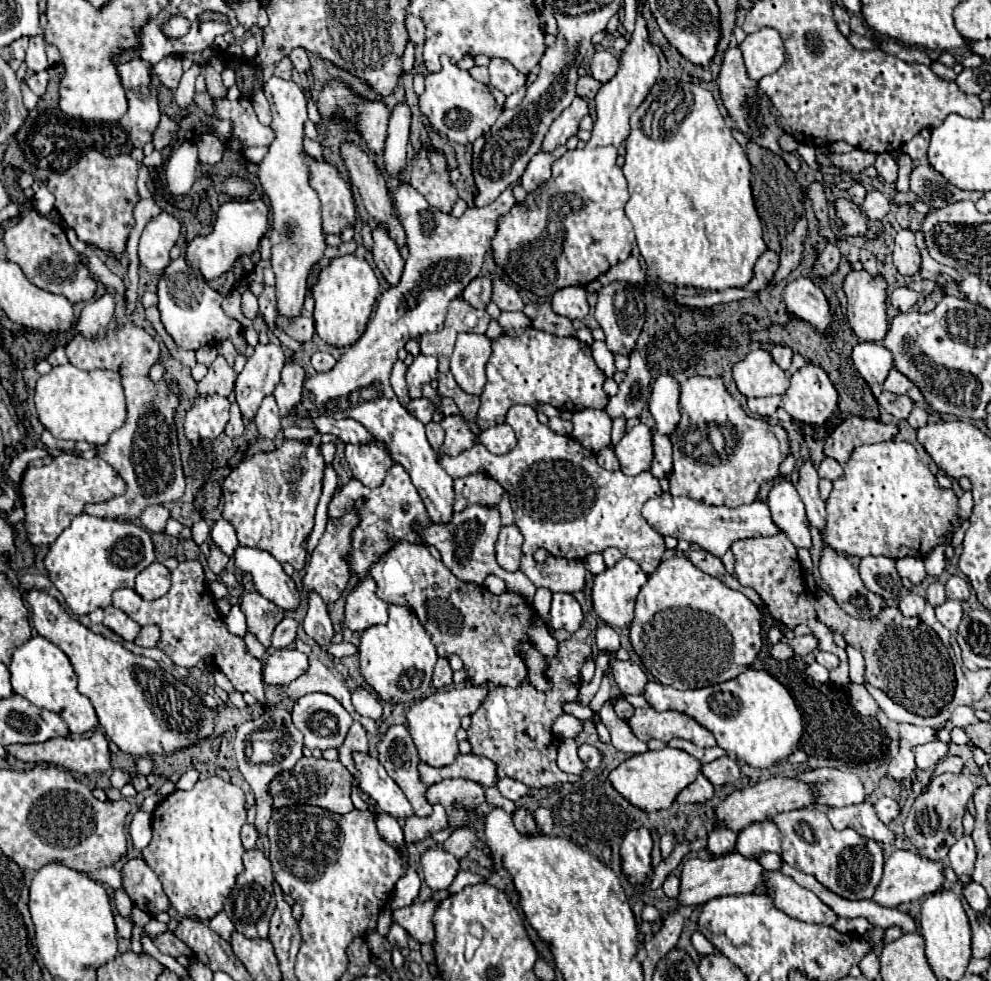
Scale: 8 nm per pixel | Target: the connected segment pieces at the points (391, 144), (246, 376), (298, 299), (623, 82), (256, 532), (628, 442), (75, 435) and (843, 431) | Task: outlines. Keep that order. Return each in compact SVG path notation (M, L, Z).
M397 105L389 119L387 141L385 141L385 169L397 179L407 163L407 141L409 141L409 125L411 125L411 109L407 105Z
M257 345L255 353L247 359L243 371L235 381L235 401L243 419L253 421L265 395L271 395L279 383L285 363L285 353L279 345Z
M277 75L269 77L263 85L265 95L271 103L273 123L277 139L269 145L267 155L259 163L259 183L265 195L271 201L273 223L271 223L271 267L277 277L277 305L279 313L285 317L301 315L305 293L307 293L307 275L311 267L323 257L325 235L321 231L321 203L317 193L309 187L307 163L301 155L303 151L303 123L307 121L307 101L299 85L291 79L281 79Z
M641 5L637 13L639 15L637 15L635 31L627 49L621 55L619 71L611 81L607 81L599 89L595 97L597 119L591 131L591 139L585 143L585 149L567 151L563 157L559 157L551 165L551 179L545 185L537 187L537 191L527 195L521 207L519 203L515 203L513 211L501 215L501 219L497 221L497 235L493 237L491 243L491 257L495 265L503 269L505 277L509 277L517 287L527 289L543 299L551 299L553 293L563 287L571 287L571 285L585 287L587 283L595 281L609 267L613 267L619 261L625 261L631 255L631 247L635 243L633 225L623 211L625 203L629 201L627 181L623 177L621 167L615 165L615 159L617 159L617 147L621 145L621 141L629 137L629 115L645 101L659 75L659 59L647 39L647 25L645 19L641 17Z
M283 439L281 447L273 451L259 451L247 459L243 459L223 481L223 519L235 527L239 545L257 547L269 551L279 563L291 563L295 571L305 567L307 559L307 537L313 531L315 507L321 497L325 461L319 445L313 441L293 441Z
M639 423L615 445L617 459L621 463L621 471L627 475L639 475L647 471L653 461L653 433L647 425Z
M71 363L53 367L51 373L37 379L35 407L41 425L53 437L87 441L91 445L107 443L109 435L119 429L127 417L121 377L117 373L105 369L95 369L87 373Z
M849 417L845 419L825 441L825 455L837 459L841 465L847 463L851 451L863 443L881 443L893 439L897 433L895 425L885 425L875 419Z

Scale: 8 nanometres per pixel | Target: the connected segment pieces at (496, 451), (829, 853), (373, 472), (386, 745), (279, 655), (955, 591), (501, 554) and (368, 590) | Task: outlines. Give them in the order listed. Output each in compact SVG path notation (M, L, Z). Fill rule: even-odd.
M501 423L501 425L493 425L485 431L479 433L479 443L483 443L487 447L487 451L491 451L493 455L505 455L509 453L515 445L517 445L517 439L515 439L515 433L513 429L507 425L507 423Z
M803 807L795 811L787 811L775 815L771 819L779 831L783 841L783 861L791 867L813 875L819 883L823 883L829 891L845 897L845 899L871 899L875 887L883 875L883 851L881 845L873 839L865 839L853 829L837 831L827 815L813 807Z
M373 439L373 443L365 445L347 445L345 457L351 465L353 477L359 479L365 487L379 487L393 465L393 459L379 439Z
M391 725L377 743L379 763L385 767L389 777L401 787L417 817L429 817L431 805L425 799L427 785L419 777L419 755L409 735L407 725Z
M293 647L277 649L263 663L263 683L283 687L307 669L307 657Z
M953 575L945 583L945 591L947 591L949 599L955 599L955 601L967 601L969 599L969 585L967 585L967 581L963 577Z
M515 525L501 527L497 543L495 543L495 553L497 563L505 571L515 572L519 570L523 540L521 531Z
M367 577L357 583L345 605L345 625L351 631L365 631L373 625L387 623L387 603L377 597L377 583Z

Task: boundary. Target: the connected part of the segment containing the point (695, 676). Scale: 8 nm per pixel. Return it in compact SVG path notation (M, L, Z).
M675 555L661 561L641 587L631 643L659 683L675 689L701 689L737 677L755 661L761 651L761 613L743 593L703 573L685 555Z

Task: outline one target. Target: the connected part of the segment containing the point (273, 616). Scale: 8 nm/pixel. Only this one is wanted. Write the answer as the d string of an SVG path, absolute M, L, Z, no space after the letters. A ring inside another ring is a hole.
M257 591L243 593L239 607L241 607L241 611L245 613L245 619L247 619L247 631L253 633L265 649L269 649L273 629L283 619L283 611L277 609L265 597L261 597Z

